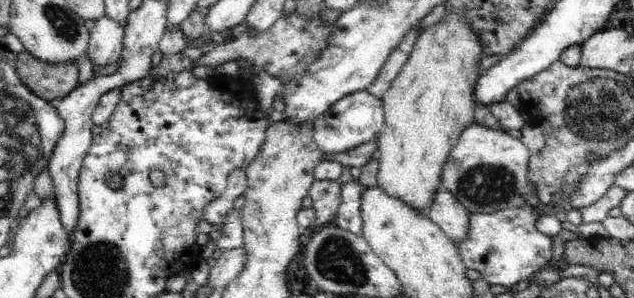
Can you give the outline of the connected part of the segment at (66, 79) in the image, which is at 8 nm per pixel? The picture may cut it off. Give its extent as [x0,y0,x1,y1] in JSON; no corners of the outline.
[16,51,79,100]

